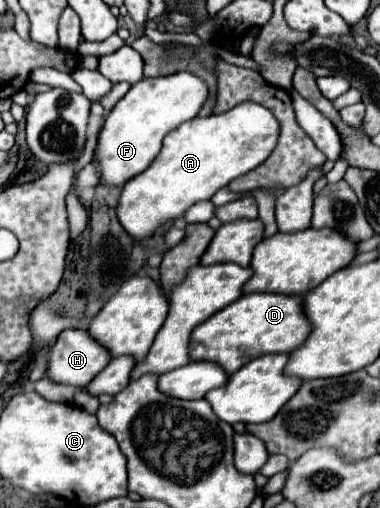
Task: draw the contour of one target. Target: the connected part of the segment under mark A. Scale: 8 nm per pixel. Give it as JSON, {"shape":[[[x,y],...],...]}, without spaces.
{"shape":[[[242,102],[228,112],[182,122],[164,138],[162,152],[148,170],[126,182],[118,204],[118,220],[130,236],[150,236],[164,222],[180,218],[192,204],[210,200],[234,178],[260,166],[276,148],[278,134],[280,122],[272,110],[258,102]]]}

